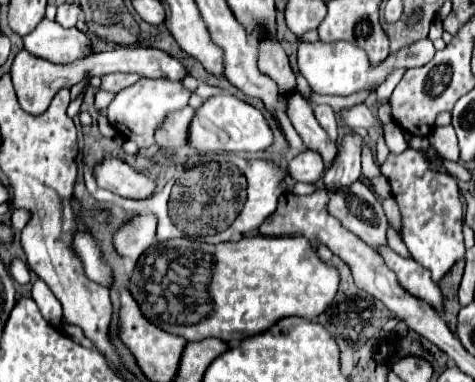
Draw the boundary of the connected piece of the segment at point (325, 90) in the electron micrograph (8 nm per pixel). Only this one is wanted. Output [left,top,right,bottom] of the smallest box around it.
[299,39,435,95]

